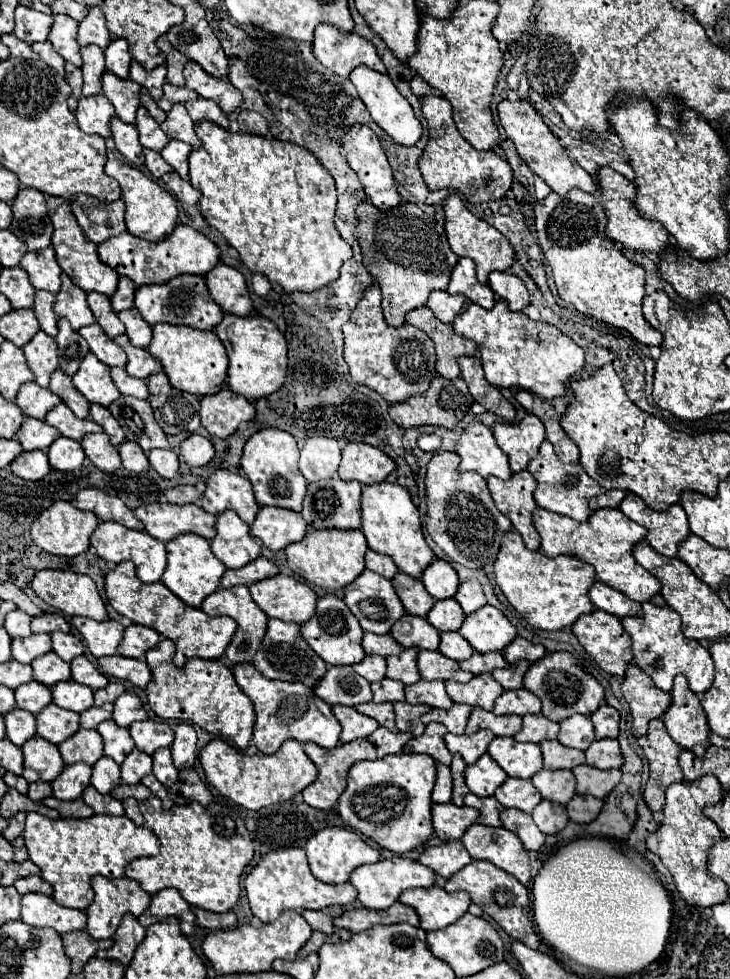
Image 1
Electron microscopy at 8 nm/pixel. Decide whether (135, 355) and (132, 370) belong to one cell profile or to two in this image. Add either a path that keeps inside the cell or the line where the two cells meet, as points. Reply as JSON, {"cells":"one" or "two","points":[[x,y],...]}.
{"cells":"one","points":[[134,363]]}

